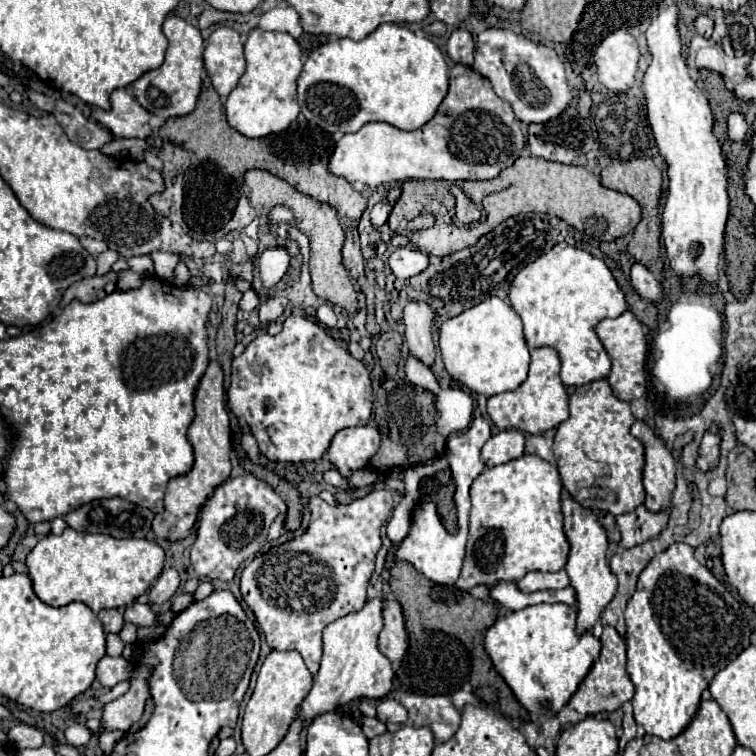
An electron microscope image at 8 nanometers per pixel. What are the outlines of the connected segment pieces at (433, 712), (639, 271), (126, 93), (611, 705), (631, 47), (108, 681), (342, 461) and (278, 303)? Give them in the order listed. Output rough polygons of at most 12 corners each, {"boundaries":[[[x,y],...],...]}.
{"boundaries":[[[400,690],[414,726],[430,726],[436,742],[454,736],[460,712],[446,696]],[[644,264],[632,266],[630,282],[642,298],[658,302],[662,284]],[[128,88],[92,114],[116,138],[150,138],[150,112]],[[606,626],[600,664],[568,708],[582,716],[614,712],[632,700],[626,644]],[[624,30],[594,54],[598,80],[614,94],[634,86],[638,42]],[[104,656],[96,680],[114,688],[132,676],[134,666],[122,656]],[[378,428],[340,430],[326,456],[344,478],[380,450]],[[284,296],[266,300],[258,310],[260,322],[282,316],[288,300]]]}

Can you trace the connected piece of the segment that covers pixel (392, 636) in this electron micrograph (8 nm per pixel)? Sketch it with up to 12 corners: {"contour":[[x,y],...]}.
{"contour":[[386,600],[378,648],[390,662],[406,656],[402,606]]}

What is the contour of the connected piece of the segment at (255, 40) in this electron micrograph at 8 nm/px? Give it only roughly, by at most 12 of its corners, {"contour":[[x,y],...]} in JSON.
{"contour":[[254,28],[246,72],[226,100],[248,138],[300,114],[302,50],[286,32]]}

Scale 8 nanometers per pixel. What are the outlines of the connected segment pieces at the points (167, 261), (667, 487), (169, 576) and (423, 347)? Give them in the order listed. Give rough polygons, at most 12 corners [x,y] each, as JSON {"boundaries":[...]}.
{"boundaries":[[[154,252],[154,270],[160,278],[172,278],[180,256]],[[642,420],[630,432],[646,446],[644,506],[672,506],[676,462]],[[174,568],[158,576],[148,594],[150,604],[162,606],[176,594],[180,576]],[[428,302],[404,306],[408,350],[434,364],[434,310]]]}

